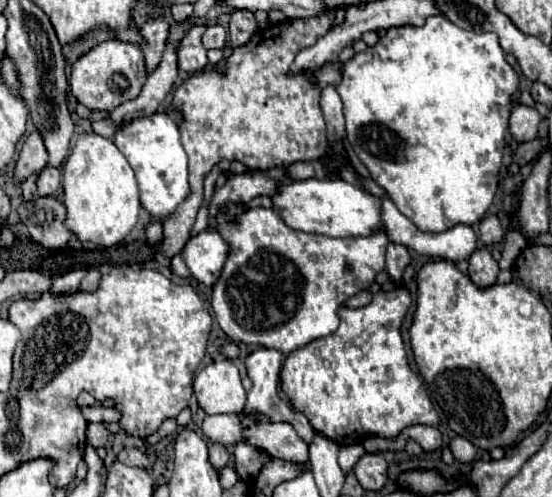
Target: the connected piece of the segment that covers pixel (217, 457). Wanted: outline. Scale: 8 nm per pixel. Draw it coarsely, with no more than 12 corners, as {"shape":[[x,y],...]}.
{"shape":[[223,445],[209,447],[209,461],[217,471],[229,463],[229,451]]}

